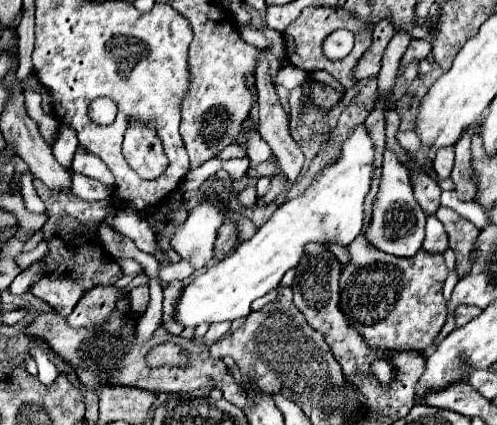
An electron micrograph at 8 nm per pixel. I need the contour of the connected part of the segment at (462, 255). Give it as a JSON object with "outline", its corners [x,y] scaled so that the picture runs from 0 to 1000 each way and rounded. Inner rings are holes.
{"outline":[[[893,485],[881,489],[875,508],[895,532],[895,546],[903,555],[903,584],[915,593],[920,640],[924,640],[924,654],[928,654],[932,640],[940,640],[940,631],[944,631],[944,598],[952,588],[964,536],[952,532],[944,518],[924,508],[920,499],[911,499],[911,494]]]}

